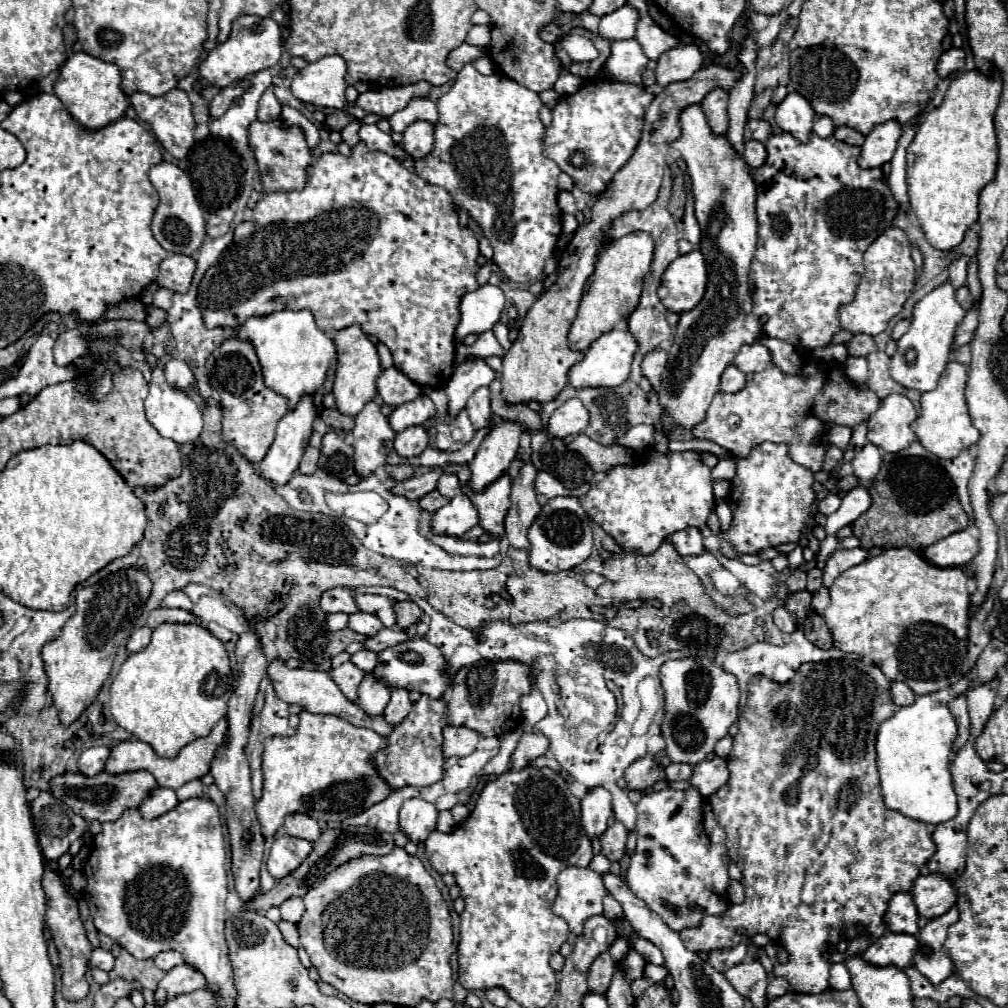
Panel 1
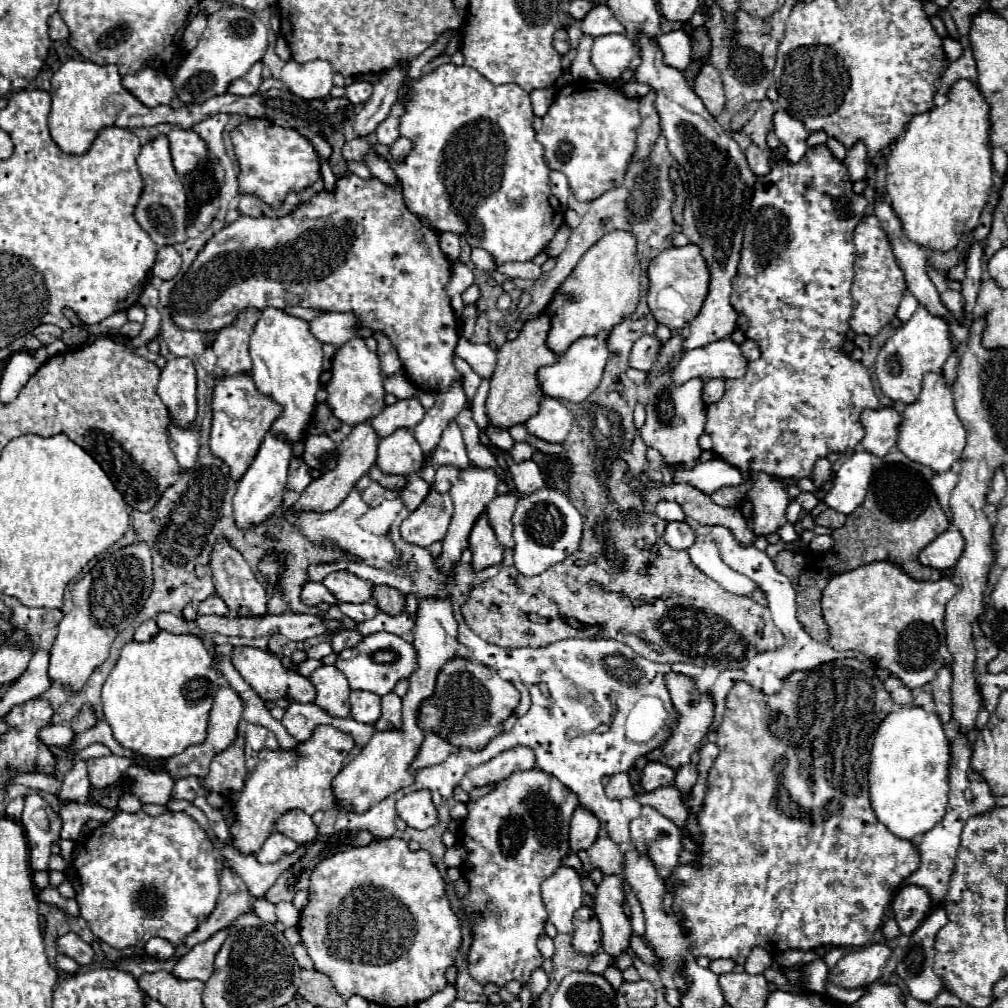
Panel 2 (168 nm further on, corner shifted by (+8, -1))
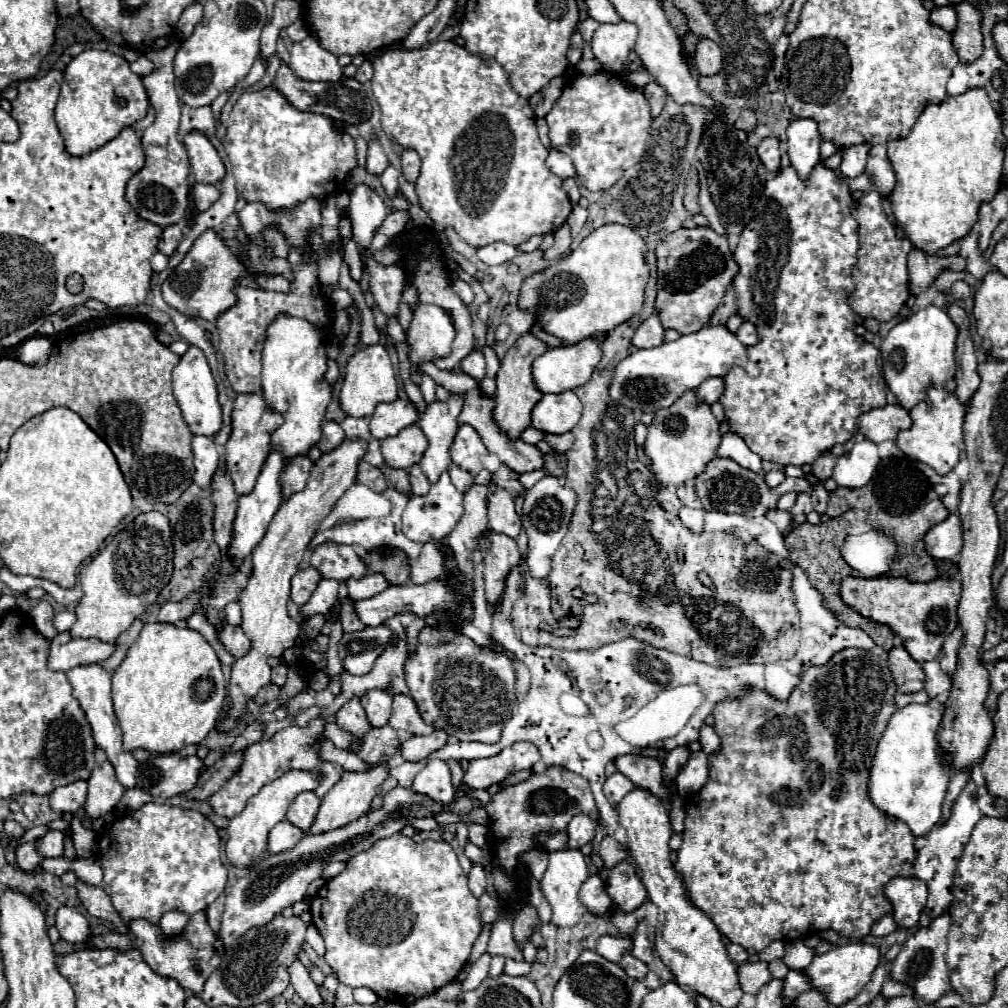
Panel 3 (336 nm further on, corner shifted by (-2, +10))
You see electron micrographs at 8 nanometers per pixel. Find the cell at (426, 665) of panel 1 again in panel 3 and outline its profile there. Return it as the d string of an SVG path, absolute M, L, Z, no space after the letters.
M375 626L365 628L361 632L343 634L339 642L339 658L343 662L343 668L355 676L365 676L371 672L375 660L379 658L379 652L387 648L387 644L395 644L395 632L387 626Z

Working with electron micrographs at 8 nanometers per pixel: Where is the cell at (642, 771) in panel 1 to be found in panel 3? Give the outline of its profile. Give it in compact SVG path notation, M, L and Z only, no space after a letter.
M621 772L611 774L611 776L607 778L605 786L603 786L603 792L605 792L607 800L613 802L613 804L619 804L621 798L623 798L627 792L631 792L631 790L635 790L635 784L633 784L627 776L623 776Z

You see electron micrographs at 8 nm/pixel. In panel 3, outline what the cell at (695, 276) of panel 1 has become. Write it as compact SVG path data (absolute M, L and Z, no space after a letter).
M703 226L693 230L681 228L659 242L655 254L659 268L657 314L663 328L673 328L679 334L701 330L721 302L727 284L737 274L737 264L729 250L727 238Z

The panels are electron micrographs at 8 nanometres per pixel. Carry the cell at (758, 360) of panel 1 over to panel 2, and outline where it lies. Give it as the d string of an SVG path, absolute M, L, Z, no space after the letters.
M719 339L705 347L683 351L683 357L675 363L671 379L675 385L683 385L689 379L735 379L745 375L747 359L731 339Z

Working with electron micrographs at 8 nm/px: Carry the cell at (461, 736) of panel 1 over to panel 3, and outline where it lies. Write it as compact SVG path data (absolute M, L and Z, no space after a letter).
M435 730L429 736L411 736L409 740L401 742L401 756L409 762L417 762L427 758L431 752L443 748L447 744L447 732Z

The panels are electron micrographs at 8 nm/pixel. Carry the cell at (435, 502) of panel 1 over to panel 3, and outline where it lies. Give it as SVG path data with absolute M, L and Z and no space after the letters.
M415 464L411 470L409 470L409 480L411 480L411 492L415 494L415 496L423 496L423 494L427 494L429 492L429 480L427 480L427 476L421 472L421 468Z

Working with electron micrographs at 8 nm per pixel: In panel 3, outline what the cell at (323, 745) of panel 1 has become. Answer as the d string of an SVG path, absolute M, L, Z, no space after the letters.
M311 770L311 772L287 772L287 774L283 774L281 778L277 778L277 780L269 782L269 784L265 784L265 786L259 790L259 794L255 794L253 798L249 798L245 810L243 810L241 814L237 814L237 816L231 820L229 828L227 828L229 840L227 840L227 844L225 844L225 852L227 852L229 862L235 864L235 866L249 868L249 866L253 864L253 860L267 850L267 834L269 834L269 830L271 830L277 822L285 820L285 812L287 812L291 800L293 800L297 794L301 794L301 792L315 790L315 788L319 786L321 778L323 778L323 774L321 774L319 770Z

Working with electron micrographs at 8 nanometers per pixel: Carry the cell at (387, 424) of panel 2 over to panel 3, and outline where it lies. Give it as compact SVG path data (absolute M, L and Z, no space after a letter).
M397 398L387 404L379 404L371 418L371 434L379 440L397 436L397 432L409 424L421 420L421 412L405 398Z

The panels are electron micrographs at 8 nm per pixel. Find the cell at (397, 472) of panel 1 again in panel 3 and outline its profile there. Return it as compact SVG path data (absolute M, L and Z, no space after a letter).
M381 464L379 466L381 472L385 474L385 478L391 482L391 486L399 492L405 492L409 494L411 492L411 486L409 486L409 472L407 470L397 470L397 468L389 468L387 464Z

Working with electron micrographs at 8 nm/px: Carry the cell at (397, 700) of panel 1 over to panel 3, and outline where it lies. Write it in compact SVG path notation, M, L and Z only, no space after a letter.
M409 694L393 696L393 714L389 718L389 726L399 732L409 732L409 734L431 734L435 730L423 722Z

